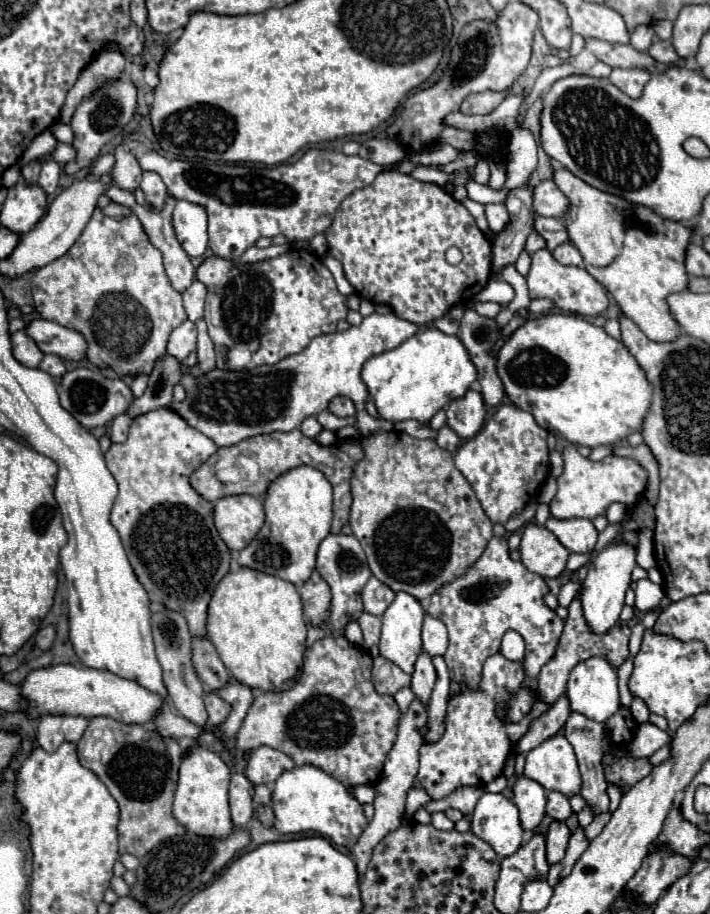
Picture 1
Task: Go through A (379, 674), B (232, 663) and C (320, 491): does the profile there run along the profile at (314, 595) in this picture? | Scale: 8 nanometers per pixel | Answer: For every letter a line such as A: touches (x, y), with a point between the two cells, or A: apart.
A: apart
B: touches (301, 604)
C: touches (307, 579)

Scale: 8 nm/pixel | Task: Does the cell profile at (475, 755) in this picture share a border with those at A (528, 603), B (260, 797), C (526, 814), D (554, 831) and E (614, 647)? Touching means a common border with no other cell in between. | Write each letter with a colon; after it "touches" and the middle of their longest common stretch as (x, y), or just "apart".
A: touches (524, 716)
B: apart
C: apart
D: apart
E: touches (541, 699)

